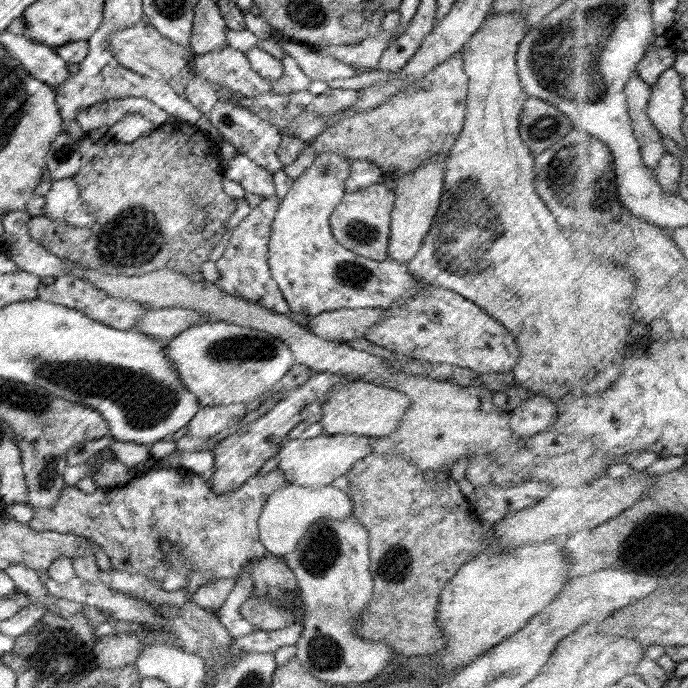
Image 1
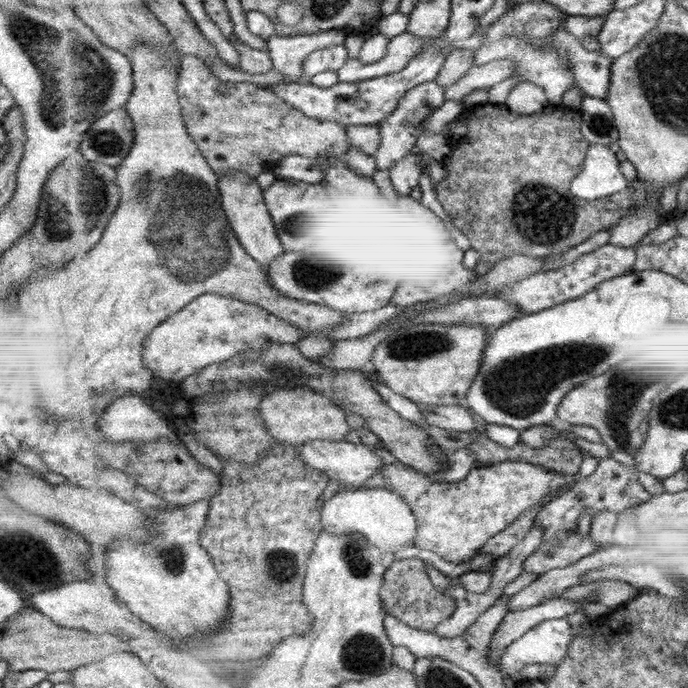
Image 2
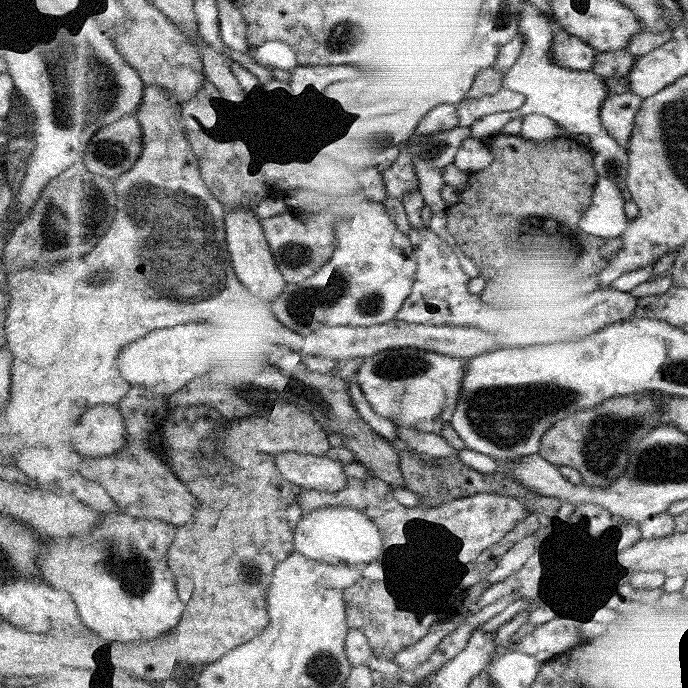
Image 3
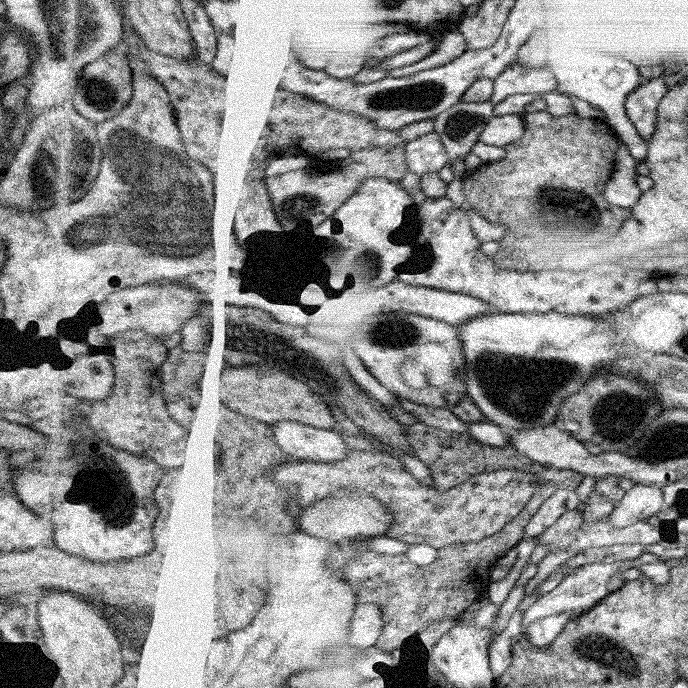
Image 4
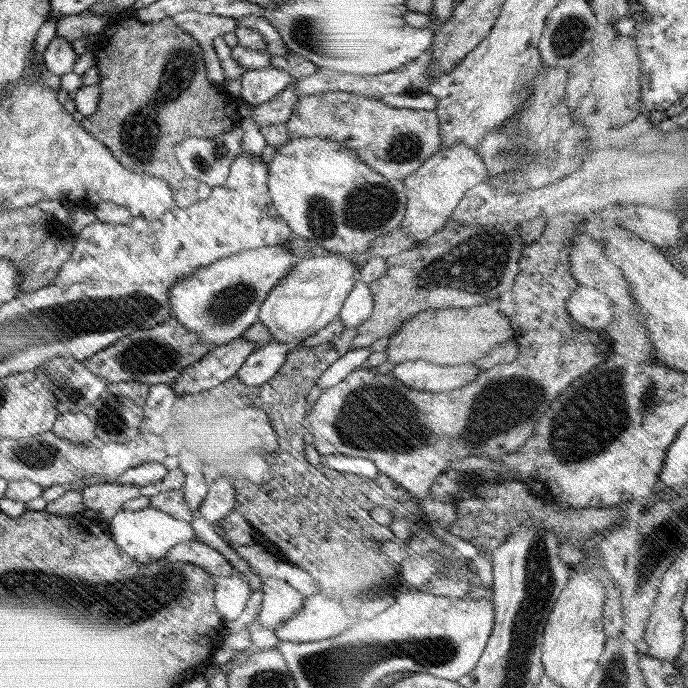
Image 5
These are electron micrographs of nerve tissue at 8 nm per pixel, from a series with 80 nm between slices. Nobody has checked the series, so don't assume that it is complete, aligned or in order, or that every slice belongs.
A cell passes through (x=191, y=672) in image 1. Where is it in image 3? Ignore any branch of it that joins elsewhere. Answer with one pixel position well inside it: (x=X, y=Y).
(x=515, y=673)

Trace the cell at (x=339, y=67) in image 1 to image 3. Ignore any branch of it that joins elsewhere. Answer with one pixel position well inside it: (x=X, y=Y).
(x=344, y=94)

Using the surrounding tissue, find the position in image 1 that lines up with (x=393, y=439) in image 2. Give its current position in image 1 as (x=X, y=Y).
(x=276, y=437)

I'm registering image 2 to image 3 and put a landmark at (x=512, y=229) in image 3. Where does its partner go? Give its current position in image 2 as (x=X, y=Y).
(x=506, y=198)

